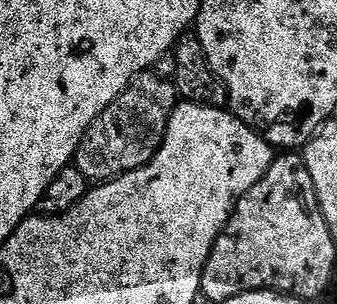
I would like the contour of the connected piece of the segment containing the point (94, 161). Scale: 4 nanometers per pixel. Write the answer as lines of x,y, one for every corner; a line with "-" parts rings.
142,73
136,75
134,79
125,87
123,93
119,93
119,97
115,97
115,101
111,101
111,105
107,105
107,109
103,109
103,113
99,113
99,117
95,117
95,121
87,129
87,133
81,138
81,144
77,150
77,158
75,160
76,167
85,174
85,178
90,181
108,181
117,178
119,175
126,175
128,171
138,171
140,167
146,167
148,163
155,157
155,153
161,148
162,143
165,142
165,130
169,124
171,113
177,108
179,96
177,94
176,86
168,79
162,79
156,73

